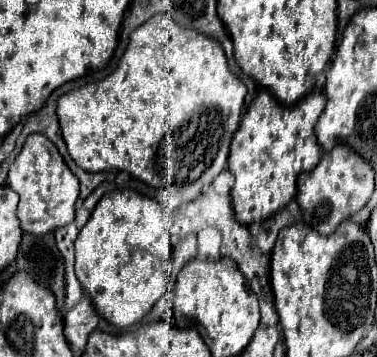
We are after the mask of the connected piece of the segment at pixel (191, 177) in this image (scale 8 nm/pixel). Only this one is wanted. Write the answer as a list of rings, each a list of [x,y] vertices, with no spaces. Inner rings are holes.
[[[151,17],[149,21],[145,21],[143,25],[139,25],[131,33],[129,45],[127,45],[127,49],[125,49],[125,53],[123,53],[123,57],[119,61],[119,67],[99,83],[91,83],[91,85],[85,85],[81,89],[73,89],[73,91],[65,93],[57,103],[57,117],[59,117],[59,125],[61,125],[63,139],[67,143],[67,149],[71,153],[73,161],[79,167],[83,167],[85,171],[93,171],[93,173],[95,171],[109,171],[109,169],[127,171],[133,177],[145,181],[147,185],[151,185],[155,189],[161,189],[161,187],[171,187],[171,185],[193,183],[209,167],[211,167],[211,177],[219,175],[225,169],[227,155],[229,155],[229,143],[231,143],[231,137],[233,137],[233,133],[235,133],[235,129],[239,125],[239,115],[241,115],[245,95],[247,95],[247,87],[243,85],[243,81],[237,75],[233,75],[229,71],[225,51],[223,51],[221,43],[217,39],[213,39],[209,35],[203,35],[203,33],[197,33],[195,29],[189,29],[189,27],[179,27],[169,17]]]

